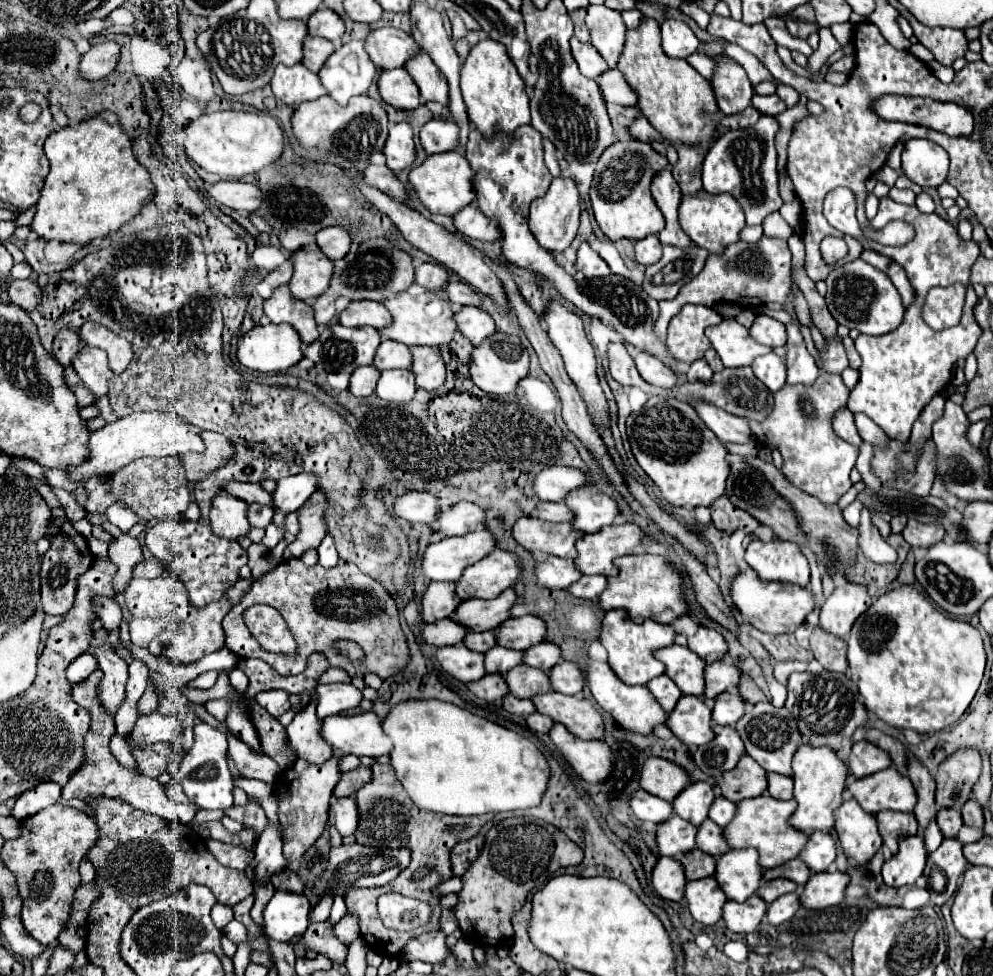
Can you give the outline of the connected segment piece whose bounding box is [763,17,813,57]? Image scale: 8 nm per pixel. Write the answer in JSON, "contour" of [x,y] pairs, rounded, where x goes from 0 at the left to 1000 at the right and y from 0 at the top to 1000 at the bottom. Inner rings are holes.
{"contour":[[[774,17],[772,22],[768,22],[770,26],[772,26],[772,30],[774,30],[774,36],[780,40],[780,44],[782,46],[789,46],[789,48],[793,48],[793,50],[801,50],[801,52],[807,52],[809,56],[817,56],[819,54],[819,50],[815,48],[815,44],[811,42],[811,40],[803,40],[803,38],[797,38],[795,36],[795,32],[793,32],[793,28],[791,28],[791,24],[789,24],[789,19],[784,19],[784,17]]]}

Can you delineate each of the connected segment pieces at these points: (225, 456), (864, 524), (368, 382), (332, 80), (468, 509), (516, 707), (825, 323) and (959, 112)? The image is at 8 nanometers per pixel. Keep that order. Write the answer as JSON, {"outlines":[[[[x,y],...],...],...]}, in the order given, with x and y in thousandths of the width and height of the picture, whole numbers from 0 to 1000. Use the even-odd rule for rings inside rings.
{"outlines":[[[[202,442],[202,448],[204,448],[208,460],[204,464],[184,466],[184,476],[188,478],[188,491],[192,495],[198,495],[198,493],[204,493],[206,489],[210,489],[215,483],[225,478],[237,464],[231,450],[221,444]]],[[[873,522],[867,524],[865,563],[871,571],[875,571],[881,577],[899,577],[903,573],[903,565],[897,558],[893,558],[893,554],[885,548],[885,542],[877,536],[877,528]]],[[[376,374],[370,376],[360,376],[353,384],[353,392],[351,392],[351,401],[358,407],[370,407],[378,401],[378,394],[382,390],[382,378]]],[[[368,42],[343,46],[321,73],[325,87],[341,108],[349,108],[353,99],[370,95],[378,77],[380,69],[368,52]]],[[[460,515],[452,524],[444,524],[438,540],[450,548],[468,548],[484,542],[488,524],[478,515]]],[[[511,712],[507,716],[507,726],[511,726],[513,731],[519,731],[519,733],[529,733],[529,735],[535,733],[535,731],[539,731],[537,718],[533,718],[533,716],[521,716],[517,712]]],[[[805,276],[801,280],[801,290],[805,292],[805,296],[809,298],[813,310],[815,310],[815,317],[817,317],[817,325],[819,325],[819,331],[821,335],[829,341],[829,343],[843,343],[843,331],[841,327],[837,325],[833,313],[831,313],[831,306],[823,300],[821,296],[821,290],[813,284],[811,276]]],[[[891,97],[881,103],[881,114],[885,120],[893,124],[909,124],[909,126],[919,126],[919,128],[930,128],[942,134],[948,134],[958,140],[970,140],[980,136],[980,118],[978,114],[970,112],[968,108],[962,106],[948,106],[940,103],[936,99],[905,99],[905,97]]]]}

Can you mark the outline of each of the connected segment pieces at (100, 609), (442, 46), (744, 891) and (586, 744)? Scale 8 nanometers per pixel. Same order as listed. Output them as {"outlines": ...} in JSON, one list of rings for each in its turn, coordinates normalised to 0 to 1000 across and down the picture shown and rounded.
{"outlines":[[[[96,610],[96,614],[94,614],[94,626],[104,636],[104,642],[110,642],[110,647],[118,644],[120,638],[122,638],[122,634],[124,634],[120,618],[114,612],[108,612],[108,610]]],[[[422,1],[414,7],[414,24],[416,24],[416,38],[418,42],[426,48],[426,52],[440,65],[440,69],[446,73],[446,77],[450,79],[452,83],[452,114],[454,114],[454,120],[458,122],[458,126],[462,126],[462,132],[464,132],[464,142],[462,147],[468,149],[470,147],[470,112],[468,112],[468,106],[466,106],[466,99],[464,99],[464,91],[462,91],[462,75],[464,75],[464,60],[460,58],[460,52],[456,48],[456,40],[450,36],[448,28],[446,28],[446,19],[444,19],[444,13],[434,9],[428,1]]],[[[736,870],[722,880],[720,901],[732,921],[748,925],[764,911],[768,903],[764,874],[760,870]]],[[[565,741],[553,749],[555,759],[567,772],[569,780],[587,796],[591,802],[605,802],[617,788],[617,769],[609,759],[587,759],[573,751]]]]}

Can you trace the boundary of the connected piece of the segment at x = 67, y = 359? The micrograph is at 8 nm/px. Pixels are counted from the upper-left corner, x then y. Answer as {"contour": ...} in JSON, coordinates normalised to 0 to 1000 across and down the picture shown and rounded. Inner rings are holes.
{"contour":[[[67,335],[59,337],[55,347],[53,347],[53,364],[55,364],[55,368],[63,376],[67,376],[67,374],[72,374],[72,368],[74,368],[74,364],[78,364],[78,360],[80,360],[80,343],[78,343],[78,339],[67,337]]]}

